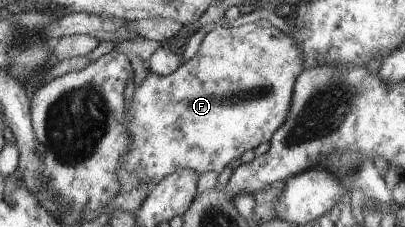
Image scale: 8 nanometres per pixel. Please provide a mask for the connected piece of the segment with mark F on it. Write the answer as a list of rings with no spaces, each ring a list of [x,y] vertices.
[[[258,20],[253,23],[244,24],[233,28],[225,28],[218,25],[214,30],[207,33],[202,40],[197,53],[189,60],[184,60],[181,66],[173,74],[161,76],[150,73],[145,78],[140,87],[136,88],[133,95],[133,101],[127,114],[127,128],[131,137],[129,153],[123,158],[123,165],[119,170],[119,182],[122,183],[125,192],[132,191],[152,179],[158,183],[167,175],[173,174],[176,170],[184,168],[196,170],[199,175],[206,171],[216,171],[219,174],[231,162],[239,159],[241,155],[249,149],[255,149],[262,143],[271,141],[274,132],[285,122],[287,111],[290,109],[293,89],[298,74],[303,70],[304,63],[302,50],[299,48],[297,41],[274,27],[268,20]]]

